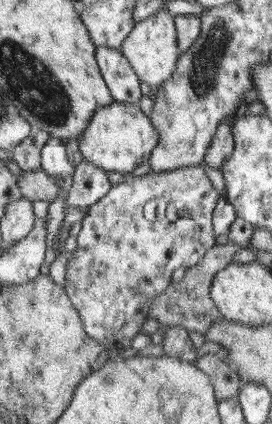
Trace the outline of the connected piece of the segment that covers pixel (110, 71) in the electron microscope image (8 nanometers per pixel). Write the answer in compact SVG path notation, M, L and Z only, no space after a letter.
M97 47L97 61L112 97L122 104L140 104L140 77L123 51L112 47Z

